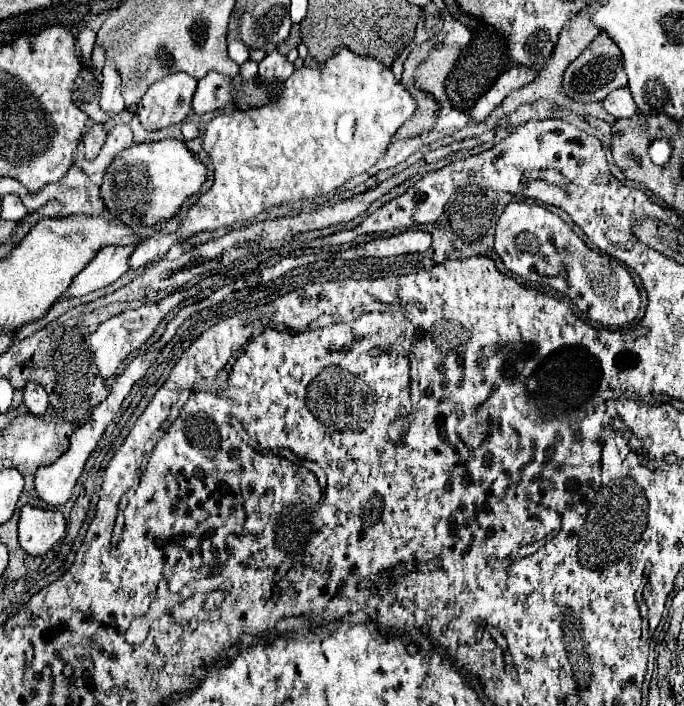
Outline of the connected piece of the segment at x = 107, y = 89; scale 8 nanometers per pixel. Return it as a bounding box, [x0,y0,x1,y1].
[100,60,126,116]

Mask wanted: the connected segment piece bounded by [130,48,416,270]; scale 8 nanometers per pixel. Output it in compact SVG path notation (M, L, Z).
M340 48L324 64L302 66L284 82L284 90L278 98L270 98L260 108L234 108L222 112L202 128L202 150L210 156L214 166L212 188L188 210L178 232L164 234L154 230L150 236L146 236L132 252L130 268L136 270L146 266L156 256L166 254L168 248L180 238L242 224L266 208L302 198L318 198L340 188L348 178L366 172L386 154L396 130L414 114L414 110L416 100L412 94L392 74L392 68L384 66L378 58L358 56L348 48Z

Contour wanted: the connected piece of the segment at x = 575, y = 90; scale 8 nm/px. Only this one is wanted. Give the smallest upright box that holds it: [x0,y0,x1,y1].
[562,32,628,102]

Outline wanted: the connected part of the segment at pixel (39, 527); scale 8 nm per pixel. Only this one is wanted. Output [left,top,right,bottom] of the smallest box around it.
[18,504,66,554]

